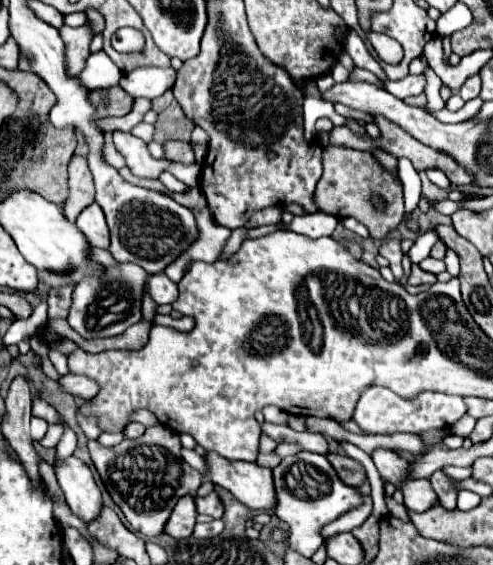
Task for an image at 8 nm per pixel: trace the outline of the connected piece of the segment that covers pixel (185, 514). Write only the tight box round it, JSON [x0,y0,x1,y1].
[166,495,196,539]

